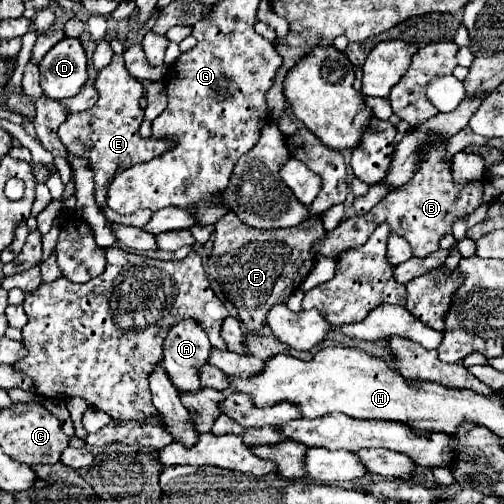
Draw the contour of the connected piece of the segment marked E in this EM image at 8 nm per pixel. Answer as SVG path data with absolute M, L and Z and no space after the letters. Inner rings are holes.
M113 54L111 62L99 72L95 88L99 90L99 102L87 112L67 116L67 120L59 128L59 138L71 154L77 154L77 156L83 156L89 160L91 170L95 174L95 200L97 200L99 208L103 208L105 216L111 222L141 228L143 224L149 222L153 212L151 210L139 210L139 212L133 212L129 216L121 216L121 214L113 212L111 208L107 210L107 188L109 188L111 180L119 172L123 172L127 166L135 166L139 162L147 162L147 160L163 154L165 150L173 148L175 140L169 140L169 138L159 140L153 136L151 138L139 136L139 126L143 122L143 108L139 106L139 98L143 96L145 88L139 80L135 80L127 72L121 54Z

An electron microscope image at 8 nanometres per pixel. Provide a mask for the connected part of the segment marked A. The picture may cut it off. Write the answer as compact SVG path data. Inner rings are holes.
M181 320L173 328L169 328L161 364L179 392L203 390L199 368L207 364L209 352L209 338L195 320Z

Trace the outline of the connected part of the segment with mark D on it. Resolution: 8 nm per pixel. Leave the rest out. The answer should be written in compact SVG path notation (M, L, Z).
M63 38L55 44L39 62L39 68L41 88L53 100L75 96L89 80L87 56L77 38Z

